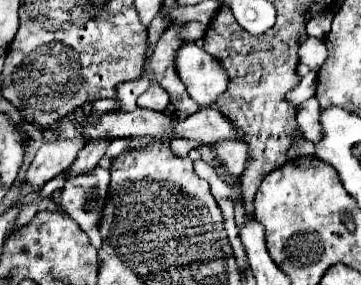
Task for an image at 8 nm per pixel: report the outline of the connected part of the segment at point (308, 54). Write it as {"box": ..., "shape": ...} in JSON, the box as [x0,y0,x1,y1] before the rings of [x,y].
{"box":[298,37,328,71],"shape":[[[308,37],[306,41],[300,43],[298,55],[300,55],[302,63],[306,63],[310,69],[318,71],[322,67],[322,63],[326,61],[326,57],[328,57],[328,49],[326,49],[326,43],[322,39]]]}

